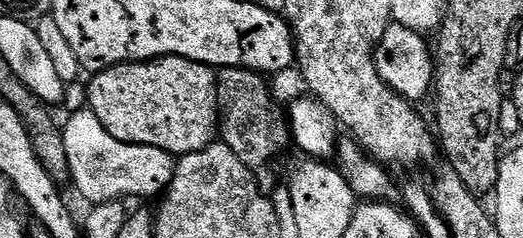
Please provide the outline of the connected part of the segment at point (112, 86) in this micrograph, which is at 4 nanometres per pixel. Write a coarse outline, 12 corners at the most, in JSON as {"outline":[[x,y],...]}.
{"outline":[[188,58],[100,69],[88,109],[176,158],[214,145],[218,73]]}

